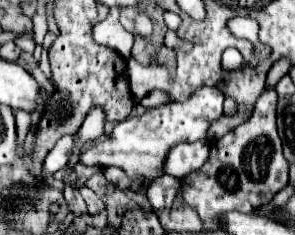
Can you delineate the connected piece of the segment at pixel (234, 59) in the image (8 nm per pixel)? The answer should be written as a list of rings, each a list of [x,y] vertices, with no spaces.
[[[227,48],[223,52],[223,68],[241,68],[241,64],[241,54],[235,48]]]

